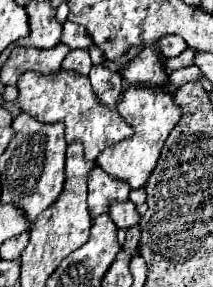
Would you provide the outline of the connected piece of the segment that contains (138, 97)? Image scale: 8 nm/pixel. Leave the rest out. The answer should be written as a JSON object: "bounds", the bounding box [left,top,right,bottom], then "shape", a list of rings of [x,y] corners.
{"bounds":[96,86,180,188],"shape":[[[130,86],[118,102],[118,114],[134,128],[134,136],[130,140],[124,140],[122,144],[114,144],[114,148],[106,148],[106,152],[98,156],[96,166],[100,166],[108,176],[126,182],[130,188],[142,188],[148,182],[152,170],[156,168],[160,150],[168,134],[180,120],[180,108],[172,104],[172,96],[168,90]]]}

